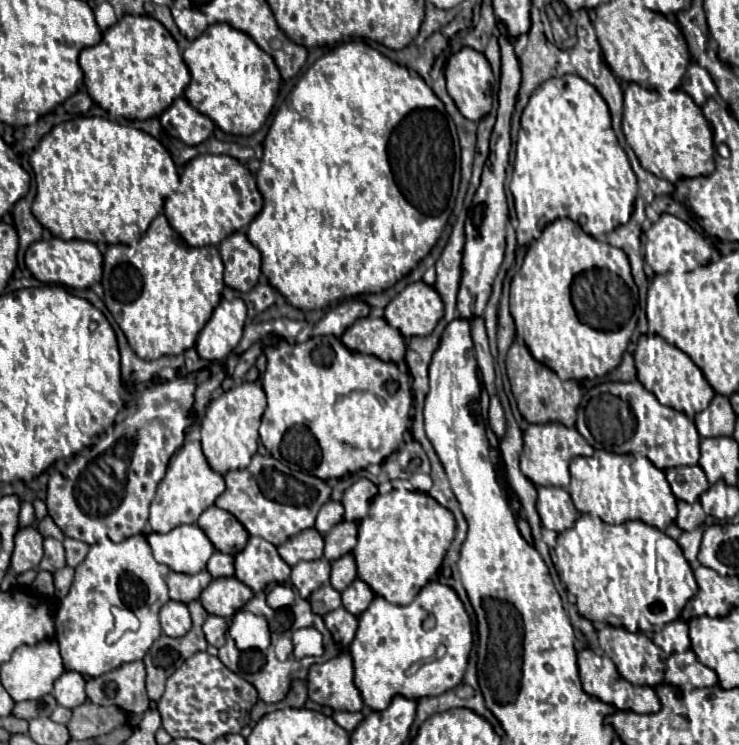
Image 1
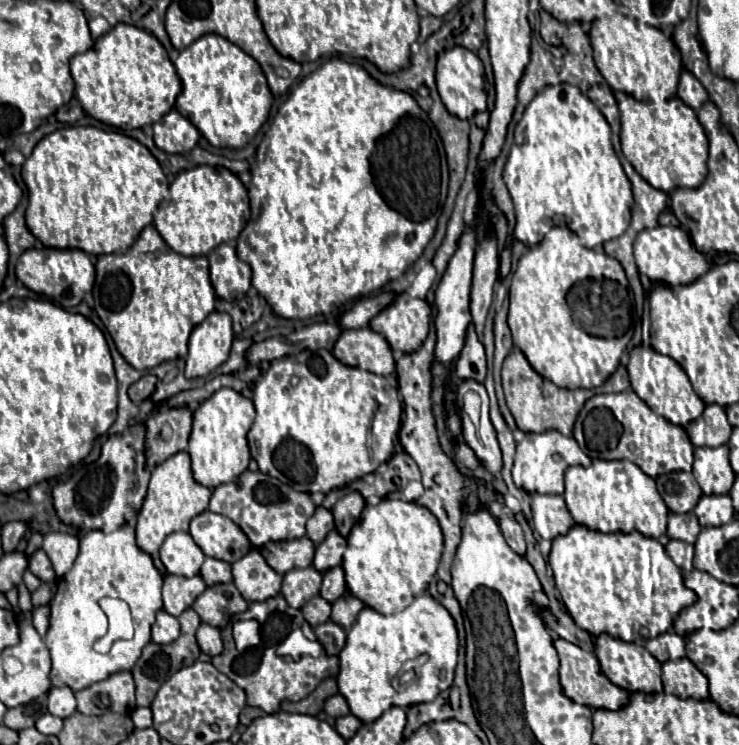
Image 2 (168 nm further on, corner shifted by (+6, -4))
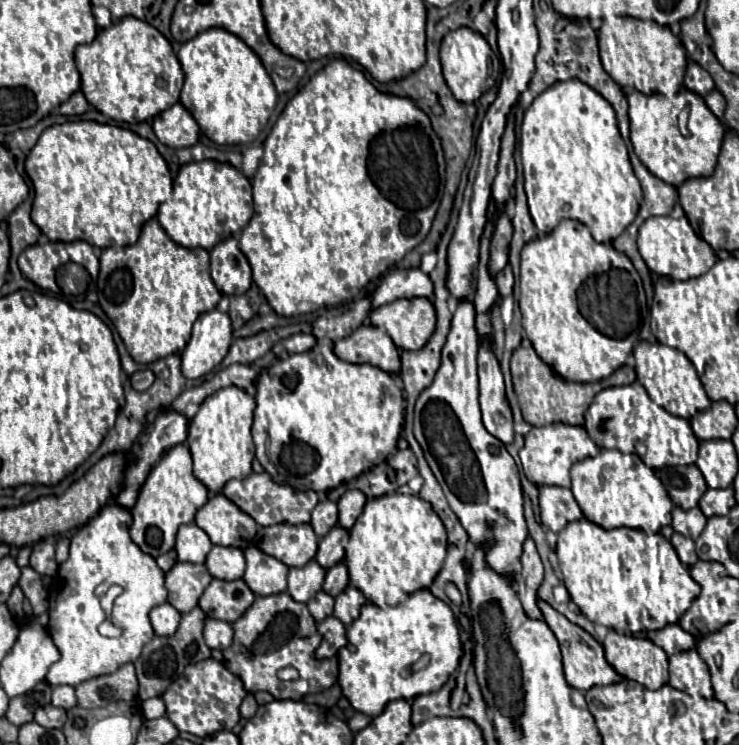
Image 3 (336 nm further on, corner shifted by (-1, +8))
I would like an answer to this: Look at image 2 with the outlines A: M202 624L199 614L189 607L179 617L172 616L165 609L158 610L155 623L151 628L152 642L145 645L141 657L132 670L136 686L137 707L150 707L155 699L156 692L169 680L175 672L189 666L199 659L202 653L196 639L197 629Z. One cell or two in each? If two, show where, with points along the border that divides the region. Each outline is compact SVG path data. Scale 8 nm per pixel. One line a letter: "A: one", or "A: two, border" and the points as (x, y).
A: two, border (178, 617), (179, 635), (175, 639), (164, 644), (152, 641)

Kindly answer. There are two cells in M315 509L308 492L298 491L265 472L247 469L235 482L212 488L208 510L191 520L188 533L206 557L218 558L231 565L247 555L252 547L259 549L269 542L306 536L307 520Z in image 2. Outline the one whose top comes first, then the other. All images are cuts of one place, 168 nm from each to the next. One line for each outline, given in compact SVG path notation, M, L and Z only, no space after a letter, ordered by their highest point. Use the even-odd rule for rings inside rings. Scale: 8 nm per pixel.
M247 469L235 482L212 488L208 509L233 520L249 538L252 547L259 549L269 542L306 536L307 520L314 514L316 506L308 492L298 491L265 472Z
M209 509L191 520L188 533L206 557L224 560L229 565L252 550L249 538L233 520Z

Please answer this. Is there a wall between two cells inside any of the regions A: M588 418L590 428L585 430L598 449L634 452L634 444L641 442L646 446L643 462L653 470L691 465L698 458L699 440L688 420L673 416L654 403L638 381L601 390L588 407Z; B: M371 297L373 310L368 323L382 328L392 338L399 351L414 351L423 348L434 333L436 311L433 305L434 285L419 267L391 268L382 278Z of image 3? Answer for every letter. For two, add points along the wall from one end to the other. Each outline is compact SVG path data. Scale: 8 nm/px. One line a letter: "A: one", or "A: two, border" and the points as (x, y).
A: one
B: two, border (431, 300), (428, 297), (401, 297), (378, 305), (373, 309)

